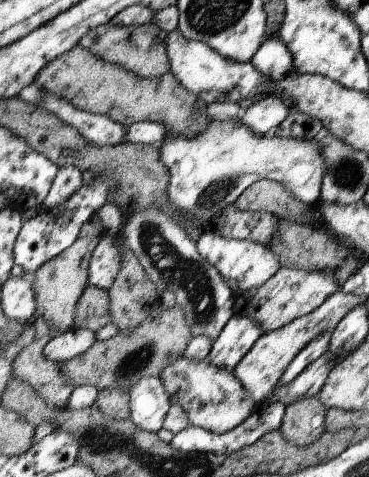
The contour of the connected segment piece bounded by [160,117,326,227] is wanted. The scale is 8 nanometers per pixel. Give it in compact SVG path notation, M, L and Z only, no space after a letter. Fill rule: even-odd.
M230 118L230 120L214 120L206 126L206 132L200 136L189 138L188 136L165 136L161 140L160 162L170 172L170 184L168 184L168 198L173 206L182 216L192 216L194 220L207 225L224 207L234 204L248 186L262 178L279 182L292 196L304 204L317 206L320 202L321 182L326 176L326 158L322 158L322 152L318 148L317 137L302 140L296 138L284 138L269 133L265 136L256 136L254 130L242 124L242 120Z

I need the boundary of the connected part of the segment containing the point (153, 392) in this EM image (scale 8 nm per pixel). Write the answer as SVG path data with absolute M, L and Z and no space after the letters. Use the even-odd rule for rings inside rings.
M142 378L128 393L129 418L138 428L157 434L163 427L166 414L172 405L161 378Z

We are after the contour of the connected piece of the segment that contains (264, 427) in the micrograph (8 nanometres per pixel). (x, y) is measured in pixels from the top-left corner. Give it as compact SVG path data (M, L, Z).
M284 404L257 405L254 412L248 416L248 420L244 420L240 426L236 426L234 430L225 432L224 434L216 434L208 432L205 428L188 425L186 430L178 432L170 442L172 448L183 453L195 453L197 455L227 455L241 451L242 448L252 446L254 442L258 442L268 432L274 432L282 426L283 416L285 413Z

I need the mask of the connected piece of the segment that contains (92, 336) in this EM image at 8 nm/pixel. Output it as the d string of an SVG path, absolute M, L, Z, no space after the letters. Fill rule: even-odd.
M70 328L48 342L43 348L43 353L46 358L61 364L90 350L94 342L96 342L96 333L92 330Z

